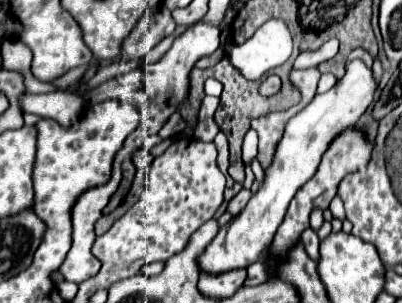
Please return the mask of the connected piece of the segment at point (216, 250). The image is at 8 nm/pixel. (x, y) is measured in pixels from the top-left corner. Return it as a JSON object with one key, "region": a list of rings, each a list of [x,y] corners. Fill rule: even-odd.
{"region":[[[354,59],[348,63],[346,75],[330,91],[316,95],[306,109],[302,109],[296,117],[290,119],[290,123],[286,125],[286,133],[276,149],[276,157],[266,171],[260,191],[252,195],[246,209],[238,217],[234,217],[218,231],[206,253],[198,259],[204,271],[226,273],[232,269],[244,269],[262,259],[262,253],[270,247],[274,233],[286,215],[290,199],[316,173],[326,145],[330,145],[330,141],[340,133],[340,129],[354,125],[368,111],[368,107],[374,103],[376,89],[378,81],[372,69],[366,67],[362,59]]]}

